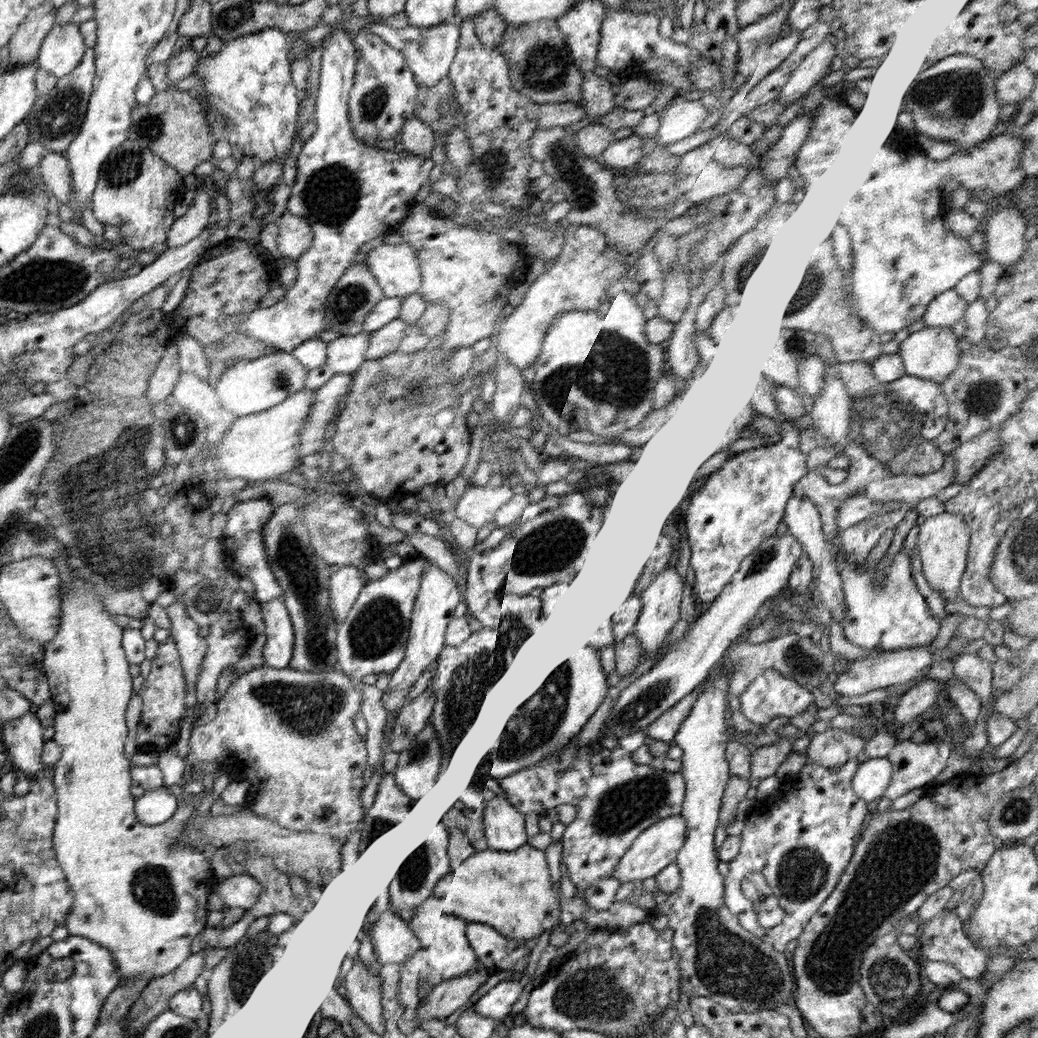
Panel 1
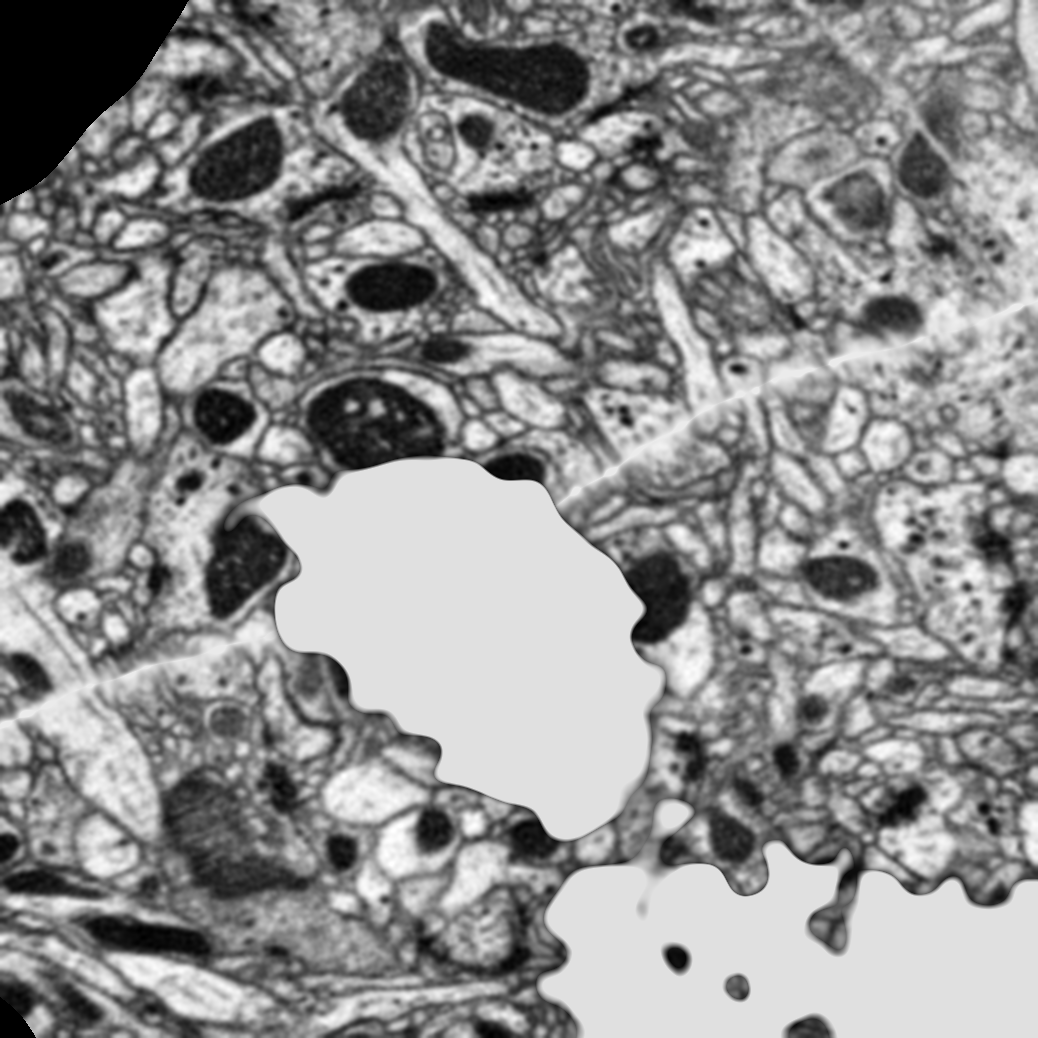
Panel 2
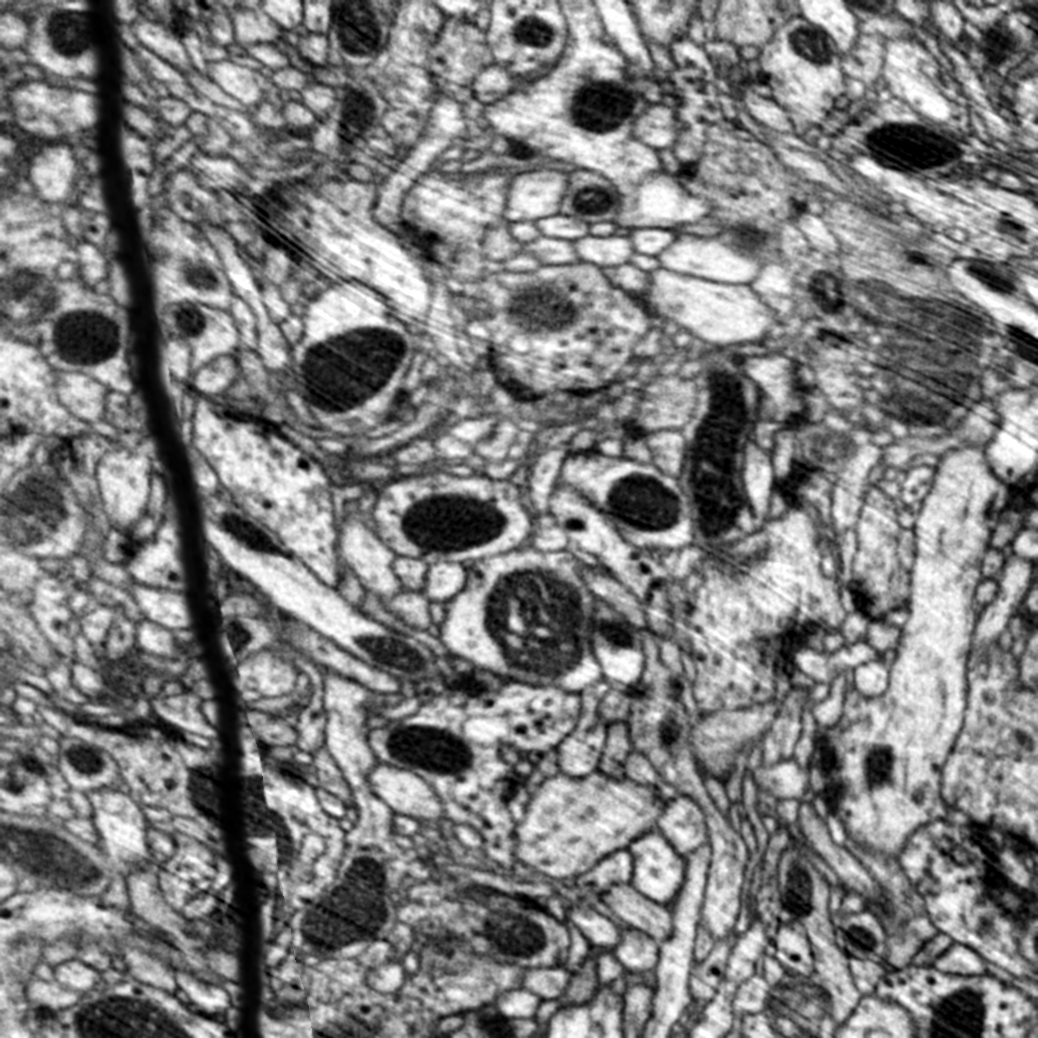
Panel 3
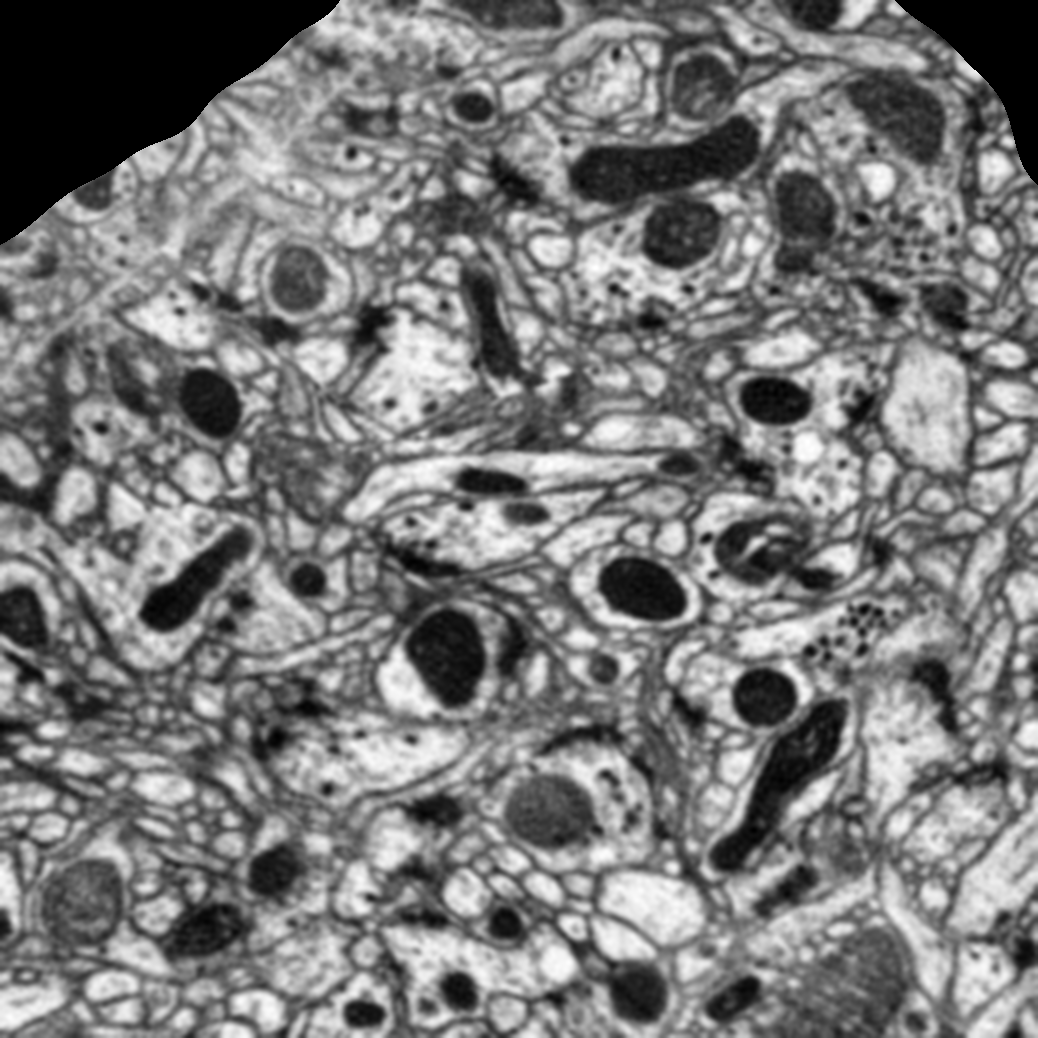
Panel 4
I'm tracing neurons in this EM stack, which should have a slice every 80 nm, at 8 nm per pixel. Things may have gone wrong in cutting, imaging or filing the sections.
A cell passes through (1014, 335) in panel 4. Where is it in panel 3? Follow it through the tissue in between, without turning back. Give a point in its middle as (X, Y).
(584, 981)

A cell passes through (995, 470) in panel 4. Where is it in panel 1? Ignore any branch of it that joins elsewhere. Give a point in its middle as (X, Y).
(395, 941)

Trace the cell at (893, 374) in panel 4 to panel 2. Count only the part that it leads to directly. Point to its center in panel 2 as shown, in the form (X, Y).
(242, 308)

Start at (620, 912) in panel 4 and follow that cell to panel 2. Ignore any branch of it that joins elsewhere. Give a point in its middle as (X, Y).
(363, 792)

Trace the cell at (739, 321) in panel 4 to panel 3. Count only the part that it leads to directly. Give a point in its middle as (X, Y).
(332, 780)

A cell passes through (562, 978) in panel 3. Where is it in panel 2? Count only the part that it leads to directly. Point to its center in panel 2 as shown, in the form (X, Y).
(130, 183)

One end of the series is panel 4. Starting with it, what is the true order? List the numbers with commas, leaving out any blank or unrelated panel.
4, 3, 1, 2

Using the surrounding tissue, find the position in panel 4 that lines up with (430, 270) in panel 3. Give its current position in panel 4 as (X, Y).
(441, 784)

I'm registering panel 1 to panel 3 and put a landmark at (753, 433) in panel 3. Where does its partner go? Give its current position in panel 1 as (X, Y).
(273, 577)

